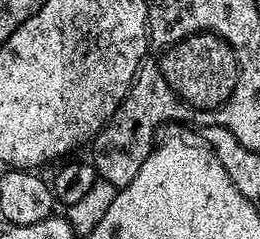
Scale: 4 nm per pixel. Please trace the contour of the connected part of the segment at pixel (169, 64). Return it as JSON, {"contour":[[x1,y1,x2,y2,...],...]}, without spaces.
{"contour":[[216,34,184,36,184,40,165,47,161,54,157,63,168,88,172,88,174,95,188,104,188,108,192,108,197,118,207,108,224,104,224,98,230,94,236,80,236,59,224,38]]}

